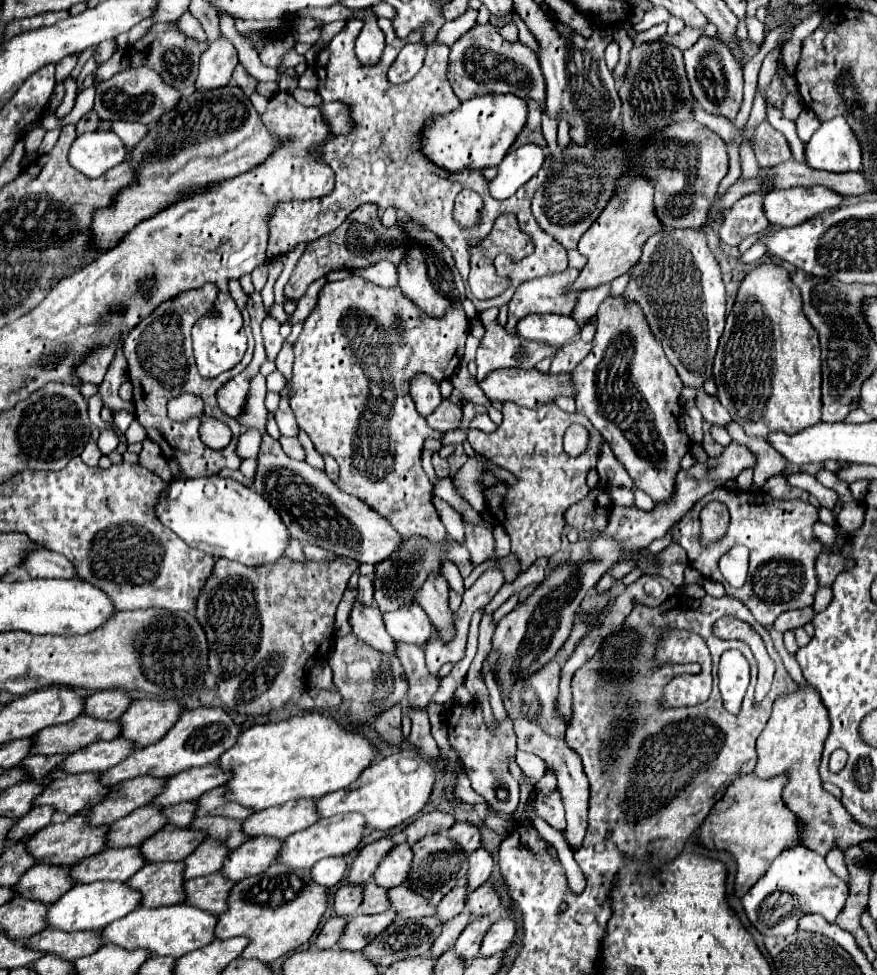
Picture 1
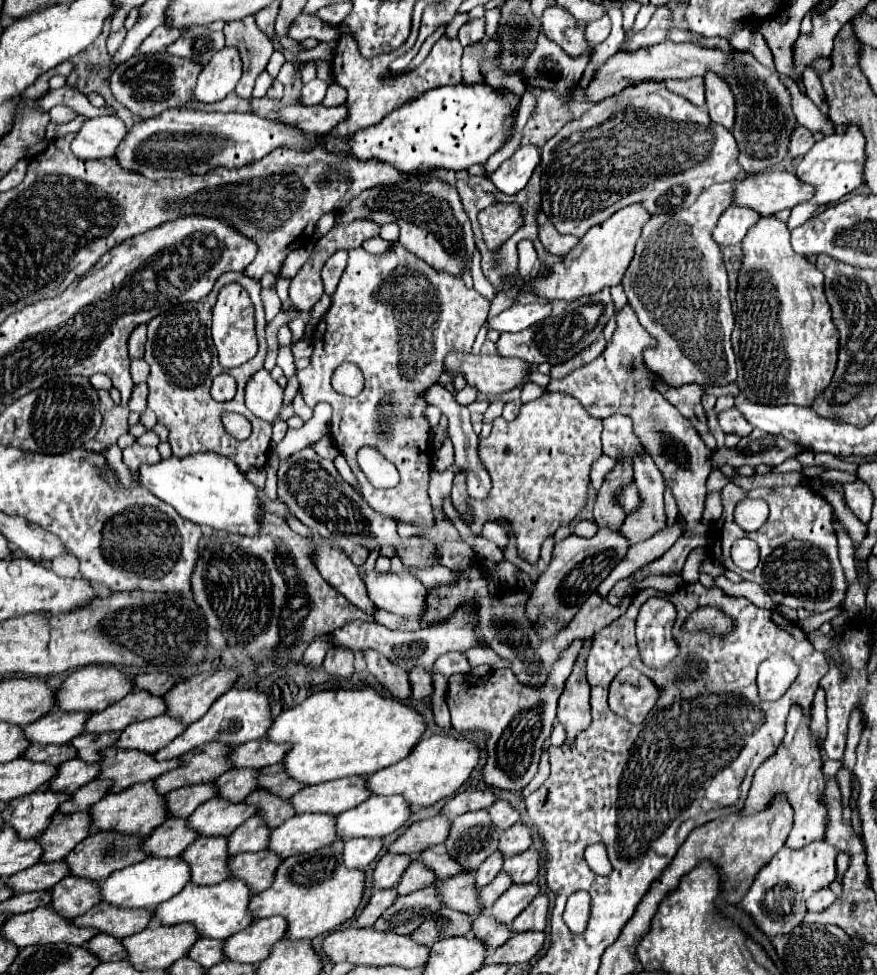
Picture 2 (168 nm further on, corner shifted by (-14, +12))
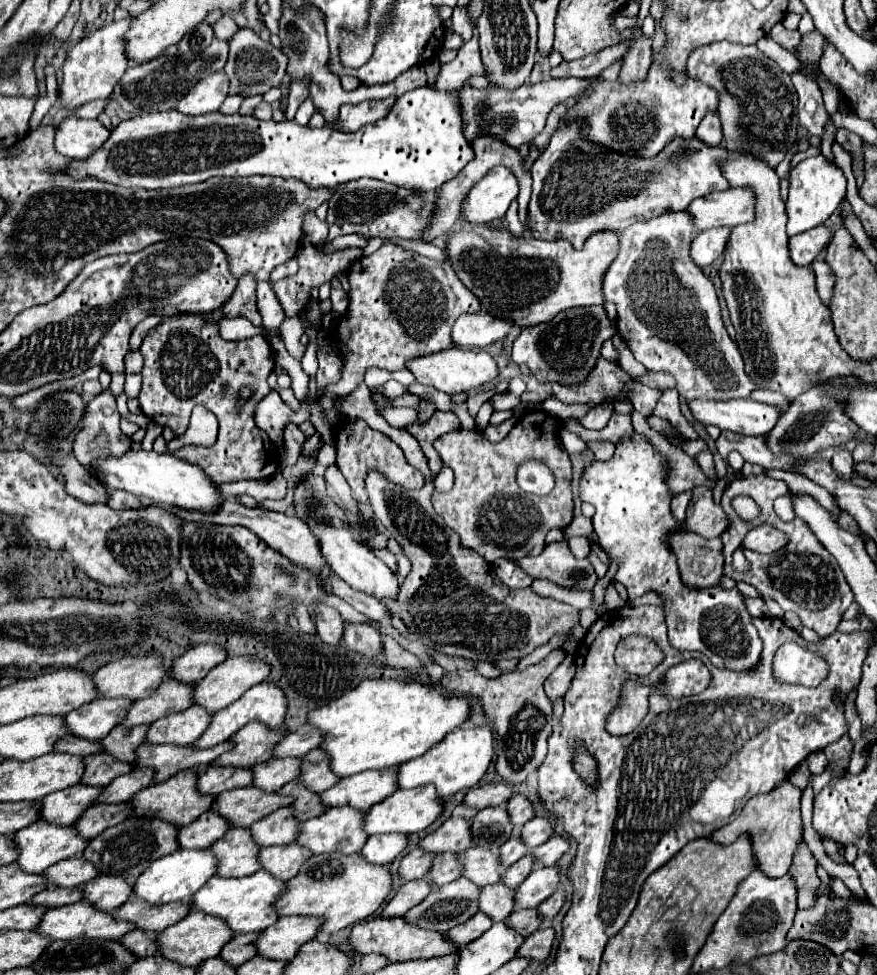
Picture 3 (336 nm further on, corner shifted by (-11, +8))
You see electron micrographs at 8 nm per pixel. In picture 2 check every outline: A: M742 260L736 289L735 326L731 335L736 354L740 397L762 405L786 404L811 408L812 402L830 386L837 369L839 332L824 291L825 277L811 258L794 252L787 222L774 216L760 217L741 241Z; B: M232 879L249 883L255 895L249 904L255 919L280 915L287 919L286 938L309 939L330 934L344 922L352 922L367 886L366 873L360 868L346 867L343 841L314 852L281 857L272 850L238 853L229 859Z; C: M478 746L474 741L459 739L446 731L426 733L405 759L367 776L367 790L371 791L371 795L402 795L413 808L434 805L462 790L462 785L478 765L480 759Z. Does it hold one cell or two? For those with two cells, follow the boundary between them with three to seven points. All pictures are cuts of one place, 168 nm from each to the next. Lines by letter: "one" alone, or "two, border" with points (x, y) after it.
A: one
B: two, border (285, 858), (277, 868), (270, 885), (255, 894)
C: one

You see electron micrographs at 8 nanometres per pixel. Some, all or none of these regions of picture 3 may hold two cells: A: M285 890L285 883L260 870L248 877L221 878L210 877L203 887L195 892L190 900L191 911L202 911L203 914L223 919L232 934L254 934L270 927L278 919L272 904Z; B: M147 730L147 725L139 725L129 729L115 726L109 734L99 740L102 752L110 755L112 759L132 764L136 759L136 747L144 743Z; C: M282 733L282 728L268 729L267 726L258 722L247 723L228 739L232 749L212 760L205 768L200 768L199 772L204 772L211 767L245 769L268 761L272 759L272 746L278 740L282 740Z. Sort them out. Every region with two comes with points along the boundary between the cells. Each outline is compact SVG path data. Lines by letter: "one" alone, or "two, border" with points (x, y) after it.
A: one
B: one
C: one

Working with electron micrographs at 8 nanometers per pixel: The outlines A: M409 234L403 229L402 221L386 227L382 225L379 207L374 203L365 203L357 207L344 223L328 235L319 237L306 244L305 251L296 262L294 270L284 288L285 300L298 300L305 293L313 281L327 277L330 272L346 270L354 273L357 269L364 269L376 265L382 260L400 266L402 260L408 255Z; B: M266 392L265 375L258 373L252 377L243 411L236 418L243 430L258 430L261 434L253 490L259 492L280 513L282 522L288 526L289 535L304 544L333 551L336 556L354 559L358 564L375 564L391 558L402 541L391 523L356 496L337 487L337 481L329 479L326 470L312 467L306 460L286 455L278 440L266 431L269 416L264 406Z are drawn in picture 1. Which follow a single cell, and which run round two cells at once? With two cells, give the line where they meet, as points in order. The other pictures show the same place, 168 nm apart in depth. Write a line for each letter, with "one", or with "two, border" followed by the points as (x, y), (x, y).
A: one
B: one

